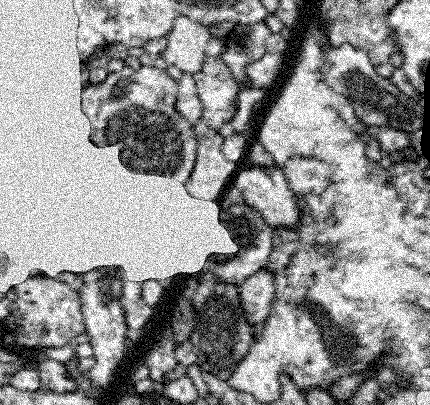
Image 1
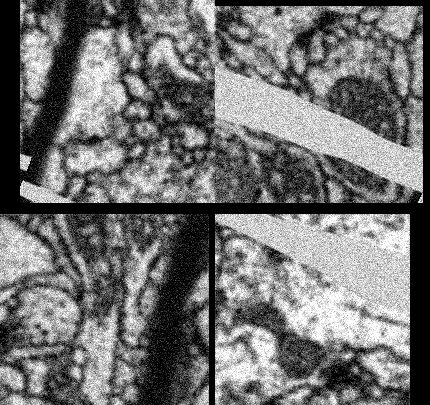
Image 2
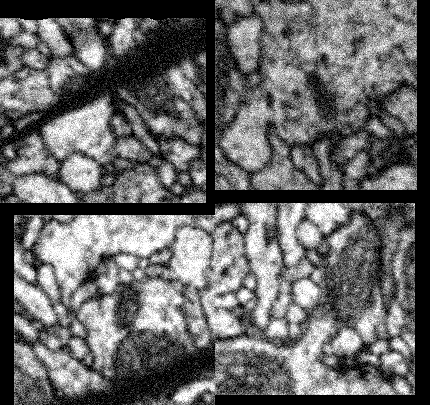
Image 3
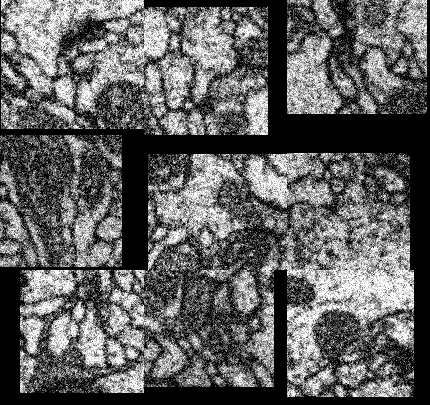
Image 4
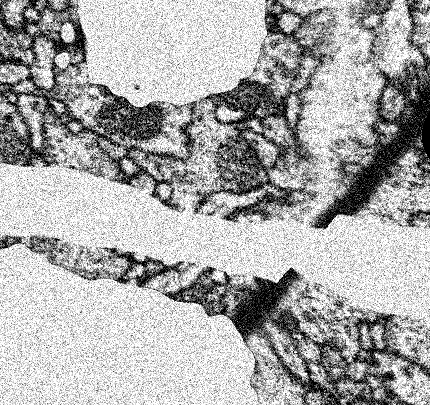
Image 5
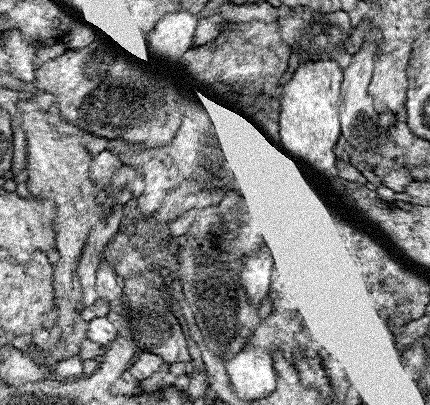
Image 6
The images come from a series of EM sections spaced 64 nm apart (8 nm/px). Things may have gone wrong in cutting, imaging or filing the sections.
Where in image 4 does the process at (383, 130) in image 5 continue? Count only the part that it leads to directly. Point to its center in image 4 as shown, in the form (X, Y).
(345, 170)

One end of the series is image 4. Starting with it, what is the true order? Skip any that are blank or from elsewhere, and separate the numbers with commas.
4, 2, 1, 3, 6, 5

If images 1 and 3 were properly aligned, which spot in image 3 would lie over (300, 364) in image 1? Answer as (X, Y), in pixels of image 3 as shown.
(290, 129)

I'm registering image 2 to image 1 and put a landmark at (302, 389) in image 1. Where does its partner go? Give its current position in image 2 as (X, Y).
(254, 398)

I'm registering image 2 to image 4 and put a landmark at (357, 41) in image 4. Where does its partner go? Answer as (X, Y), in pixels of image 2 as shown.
(145, 32)

